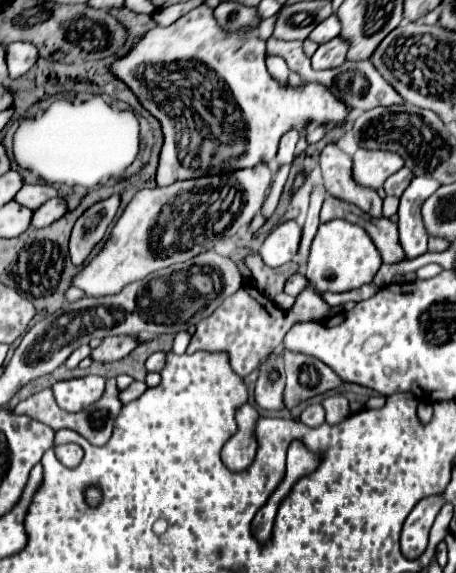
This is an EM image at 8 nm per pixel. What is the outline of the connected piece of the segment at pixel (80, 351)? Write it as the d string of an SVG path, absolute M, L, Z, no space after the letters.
M82 345L82 347L78 347L72 355L70 355L70 359L66 361L66 365L70 367L70 369L74 369L74 367L78 367L78 363L84 359L84 357L88 357L90 355L90 347L88 345Z

